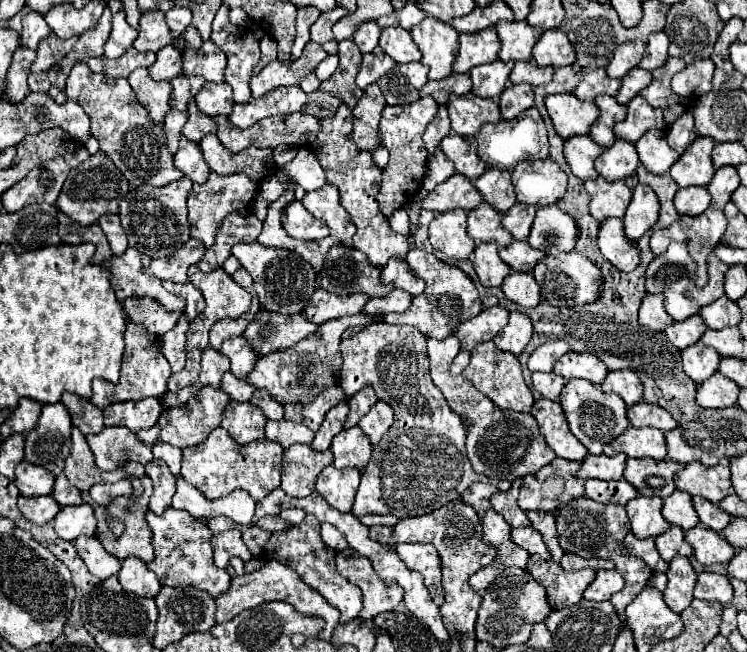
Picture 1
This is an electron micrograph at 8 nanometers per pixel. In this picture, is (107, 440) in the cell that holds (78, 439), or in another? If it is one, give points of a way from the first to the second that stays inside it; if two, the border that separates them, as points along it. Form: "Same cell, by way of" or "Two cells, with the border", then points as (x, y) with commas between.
Two cells, with the border (85, 436), (94, 454), (96, 465), (102, 471), (110, 472), (117, 470)

